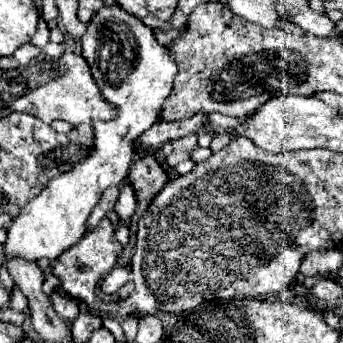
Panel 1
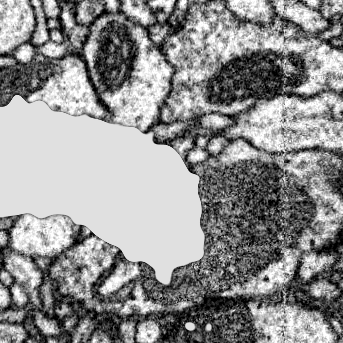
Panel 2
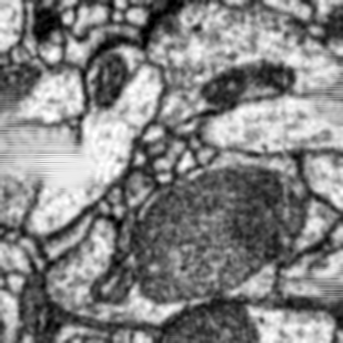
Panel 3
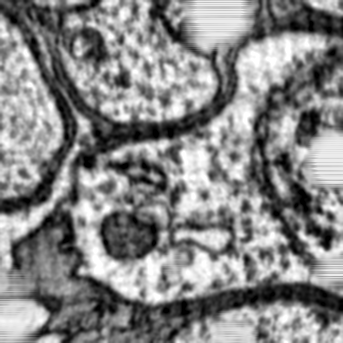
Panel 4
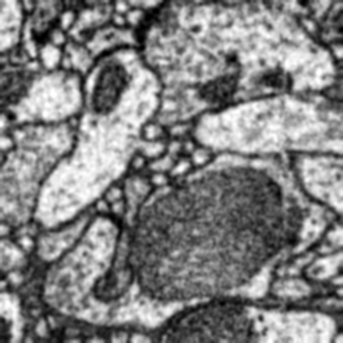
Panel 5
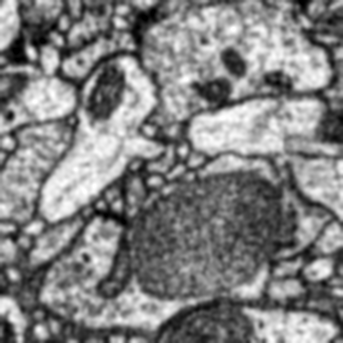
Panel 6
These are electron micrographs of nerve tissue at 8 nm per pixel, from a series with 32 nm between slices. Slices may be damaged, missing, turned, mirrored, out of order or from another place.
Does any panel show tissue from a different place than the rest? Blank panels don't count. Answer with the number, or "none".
4

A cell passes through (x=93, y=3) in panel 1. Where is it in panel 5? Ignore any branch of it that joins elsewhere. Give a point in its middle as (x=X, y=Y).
(x=90, y=18)

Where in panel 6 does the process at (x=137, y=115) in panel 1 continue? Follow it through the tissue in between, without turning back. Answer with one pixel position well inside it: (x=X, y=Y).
(x=116, y=99)

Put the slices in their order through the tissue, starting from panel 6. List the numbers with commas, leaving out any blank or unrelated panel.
6, 5, 3, 2, 1

